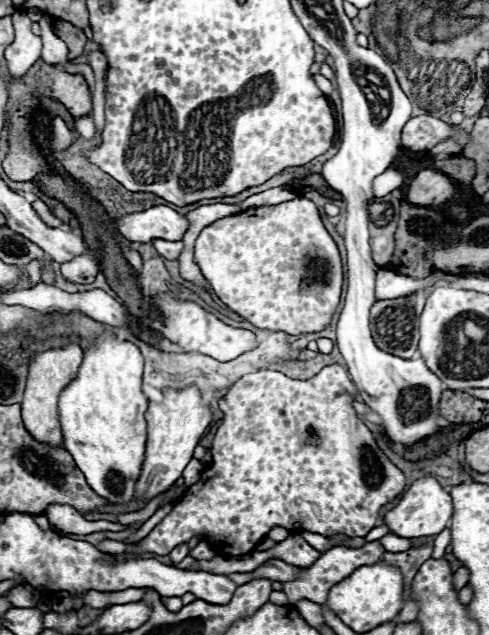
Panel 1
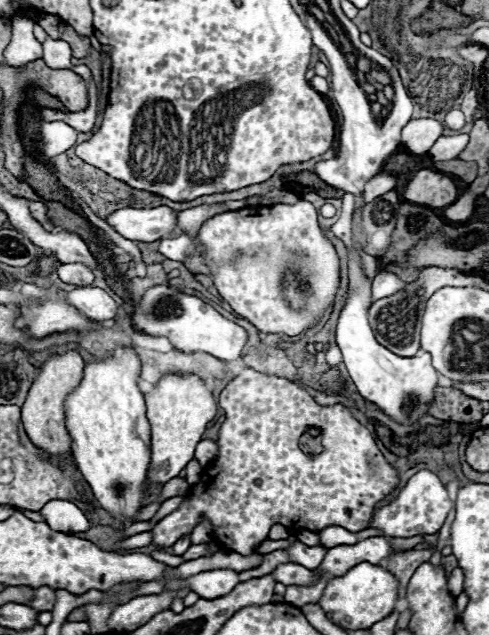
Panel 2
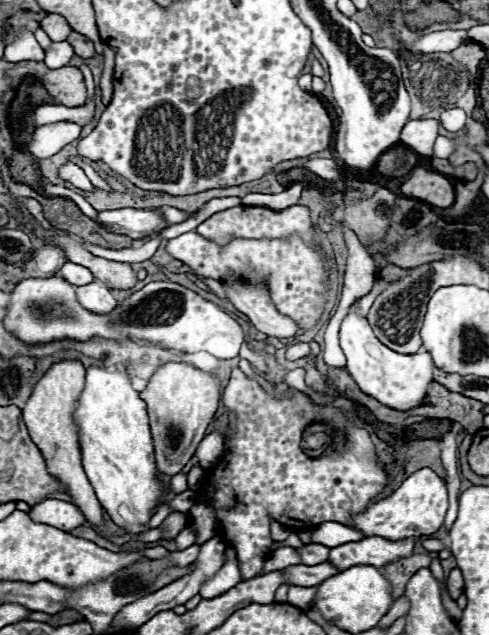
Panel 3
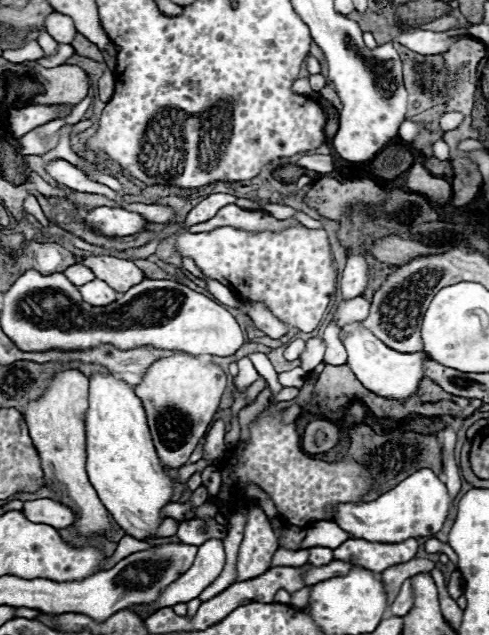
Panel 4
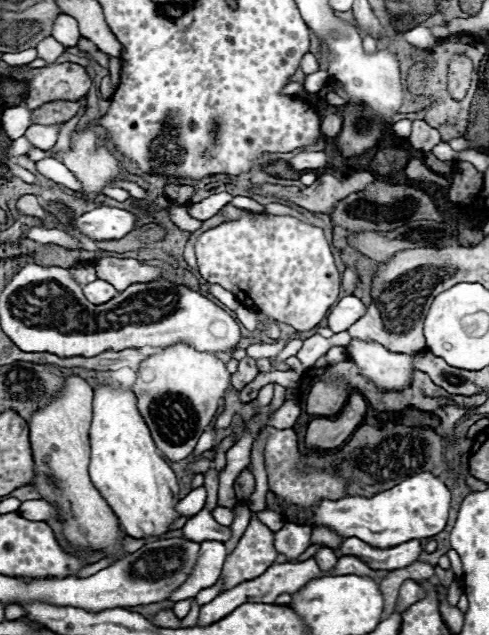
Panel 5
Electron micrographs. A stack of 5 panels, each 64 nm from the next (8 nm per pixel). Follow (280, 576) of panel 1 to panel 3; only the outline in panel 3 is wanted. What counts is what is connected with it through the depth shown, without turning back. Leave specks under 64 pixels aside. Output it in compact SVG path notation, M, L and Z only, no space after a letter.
M324 562L318 566L304 566L304 564L286 566L282 570L282 574L286 574L286 582L290 582L294 586L318 586L326 578L338 574L338 570L332 564Z

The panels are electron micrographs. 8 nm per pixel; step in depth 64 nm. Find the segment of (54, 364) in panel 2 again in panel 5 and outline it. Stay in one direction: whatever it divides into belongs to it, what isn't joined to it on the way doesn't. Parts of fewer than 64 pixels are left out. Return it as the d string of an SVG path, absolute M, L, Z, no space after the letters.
M68 376L62 390L30 418L30 444L34 454L36 478L32 488L58 510L62 510L64 536L74 548L102 550L106 556L120 554L124 532L116 514L94 488L88 476L90 442L88 428L92 420L92 386L80 376Z

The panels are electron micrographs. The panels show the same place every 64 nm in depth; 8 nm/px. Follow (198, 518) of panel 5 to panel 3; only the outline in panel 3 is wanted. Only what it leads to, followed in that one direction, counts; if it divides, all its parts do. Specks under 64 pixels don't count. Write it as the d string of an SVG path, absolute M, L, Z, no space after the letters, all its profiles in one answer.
M188 526L188 528L184 528L184 530L176 536L176 550L184 550L186 546L192 546L194 542L196 542L194 526Z

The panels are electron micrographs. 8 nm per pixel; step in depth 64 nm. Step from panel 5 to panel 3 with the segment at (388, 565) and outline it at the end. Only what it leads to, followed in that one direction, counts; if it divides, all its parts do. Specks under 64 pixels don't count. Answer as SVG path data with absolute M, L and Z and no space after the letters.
M374 536L374 538L362 538L358 542L348 542L332 548L328 562L332 566L338 566L340 572L358 564L370 564L374 568L382 568L398 558L410 556L412 548L414 548L412 538L392 542L386 538Z

